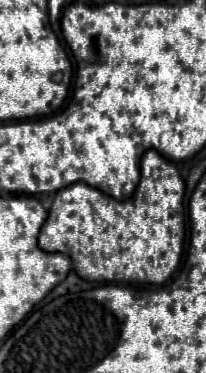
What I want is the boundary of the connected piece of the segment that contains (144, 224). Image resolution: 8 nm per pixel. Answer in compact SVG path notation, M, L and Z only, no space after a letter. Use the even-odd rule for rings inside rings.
M147 151L141 161L141 181L137 191L127 201L117 201L95 187L85 183L75 183L69 187L59 189L53 199L49 217L39 233L39 247L47 253L63 253L71 257L75 271L81 279L97 281L97 283L149 283L149 285L163 285L175 273L181 251L183 251L183 193L185 185L181 175L173 163L163 159L157 151Z

